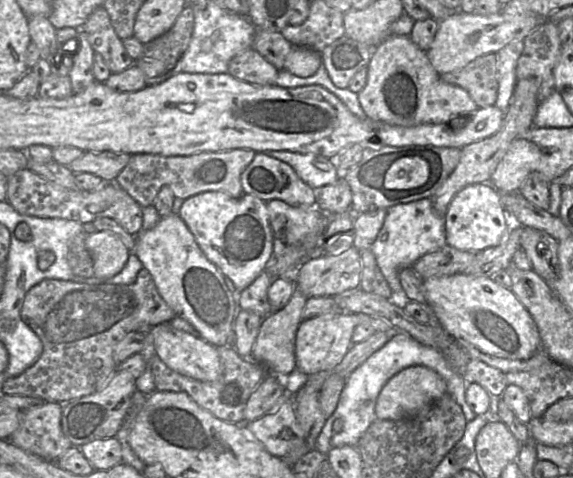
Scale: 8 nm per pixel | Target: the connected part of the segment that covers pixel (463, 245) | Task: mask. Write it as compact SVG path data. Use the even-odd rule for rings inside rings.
M477 183L463 188L450 203L445 219L447 244L462 251L481 252L501 244L512 227L501 201L501 193L490 183Z

